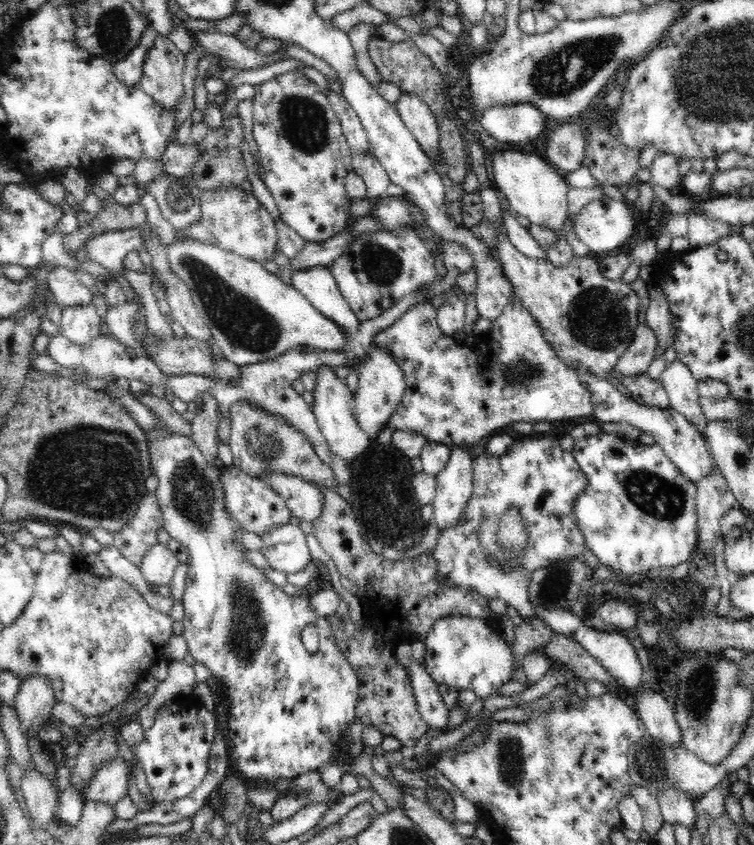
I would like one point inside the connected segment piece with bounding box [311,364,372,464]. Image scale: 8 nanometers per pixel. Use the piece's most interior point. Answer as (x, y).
(334, 403)

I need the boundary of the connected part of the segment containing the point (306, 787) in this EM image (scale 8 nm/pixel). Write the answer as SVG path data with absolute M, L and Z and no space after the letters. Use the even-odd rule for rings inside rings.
M319 771L298 775L290 788L280 792L278 802L270 807L270 814L275 822L288 820L304 806L336 801L339 798L339 789L339 786L326 786Z

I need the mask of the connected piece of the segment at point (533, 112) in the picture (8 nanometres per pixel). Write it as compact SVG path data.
M527 102L488 108L478 116L478 121L490 136L500 142L526 144L549 129L546 118Z

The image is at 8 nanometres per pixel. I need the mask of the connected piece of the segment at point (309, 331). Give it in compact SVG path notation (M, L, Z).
M178 239L166 250L171 270L190 289L197 312L232 364L276 360L300 346L342 352L350 344L338 324L314 309L296 287L266 271L262 263L194 239Z

